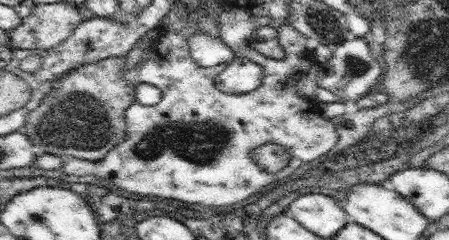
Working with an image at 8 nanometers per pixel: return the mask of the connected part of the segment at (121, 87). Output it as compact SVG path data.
M111 57L83 64L61 74L41 104L30 112L25 134L34 144L34 152L60 157L100 161L126 137L125 111L135 101L136 85L126 81L123 67L127 57Z

